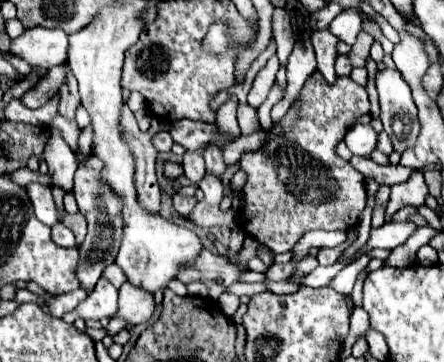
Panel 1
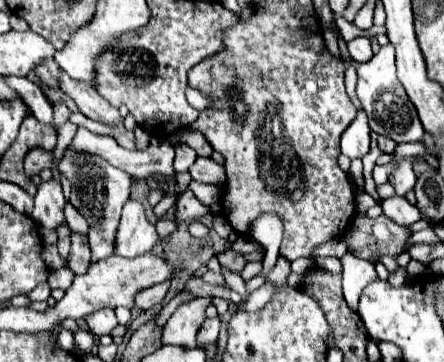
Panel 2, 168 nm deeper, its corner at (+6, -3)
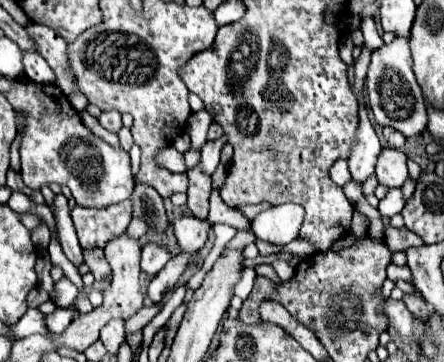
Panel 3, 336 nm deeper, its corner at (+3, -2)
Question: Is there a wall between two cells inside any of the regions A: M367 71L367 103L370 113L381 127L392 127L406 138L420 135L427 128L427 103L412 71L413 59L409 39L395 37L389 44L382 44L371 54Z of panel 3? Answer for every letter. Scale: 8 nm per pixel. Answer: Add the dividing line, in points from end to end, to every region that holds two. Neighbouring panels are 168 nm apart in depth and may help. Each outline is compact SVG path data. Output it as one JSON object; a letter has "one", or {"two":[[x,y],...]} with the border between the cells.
{"A":"one"}

